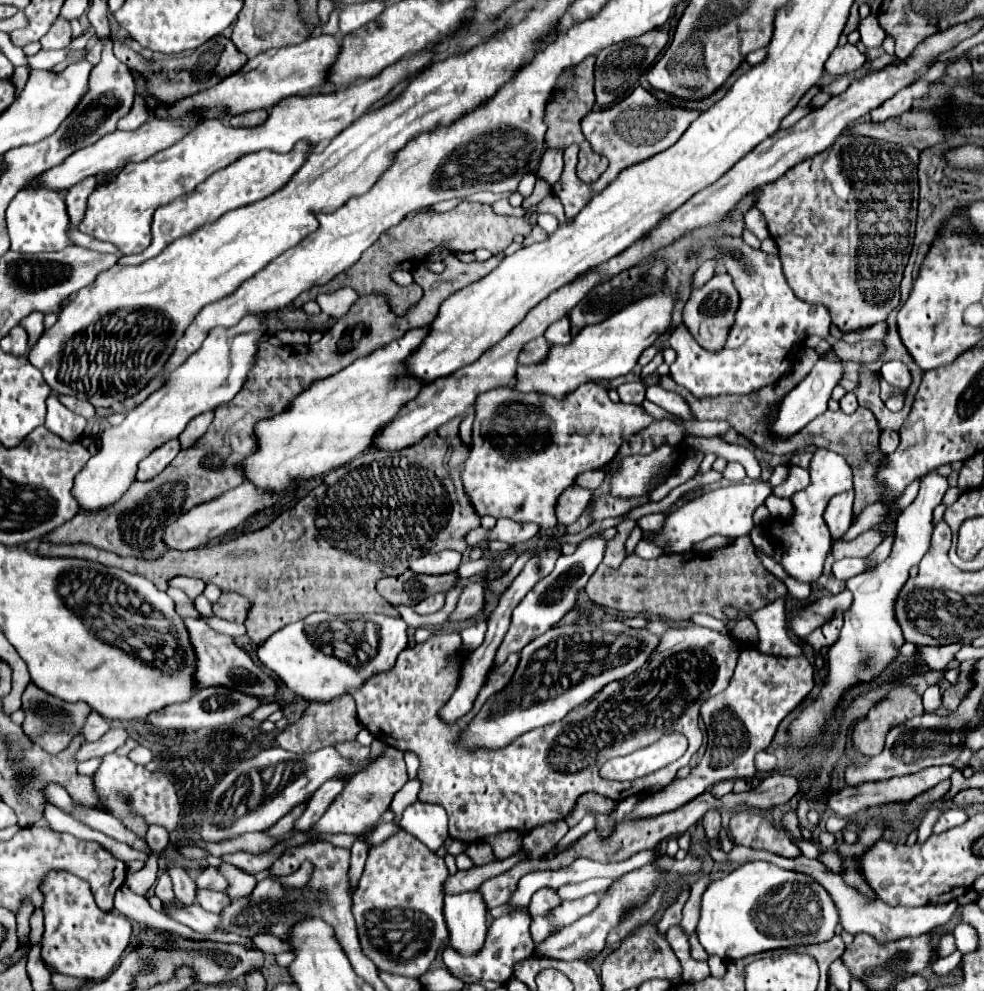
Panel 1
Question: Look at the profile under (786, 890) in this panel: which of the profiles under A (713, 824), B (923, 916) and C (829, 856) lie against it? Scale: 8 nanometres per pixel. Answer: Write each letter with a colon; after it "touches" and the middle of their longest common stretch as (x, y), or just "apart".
A: apart
B: touches (807, 876)
C: apart

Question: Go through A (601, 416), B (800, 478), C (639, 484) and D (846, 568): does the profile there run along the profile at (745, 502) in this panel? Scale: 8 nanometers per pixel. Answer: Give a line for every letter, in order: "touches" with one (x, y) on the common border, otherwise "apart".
A: apart
B: touches (782, 480)
C: apart
D: apart

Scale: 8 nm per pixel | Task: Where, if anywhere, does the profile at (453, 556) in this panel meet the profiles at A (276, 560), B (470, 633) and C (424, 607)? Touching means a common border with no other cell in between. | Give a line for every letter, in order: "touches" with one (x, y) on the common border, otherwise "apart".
A: touches (435, 552)
B: apart
C: apart

